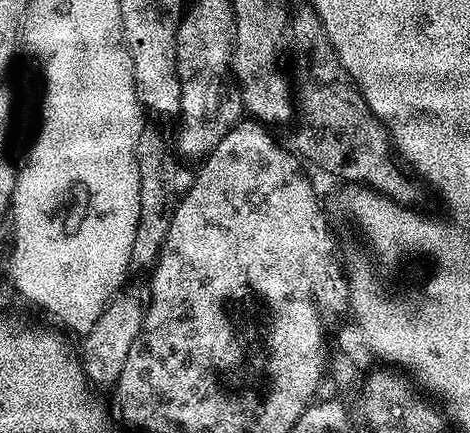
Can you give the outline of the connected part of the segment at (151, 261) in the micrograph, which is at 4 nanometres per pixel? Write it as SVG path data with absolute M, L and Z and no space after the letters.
M148 129L141 132L136 144L136 158L139 169L139 217L128 264L129 272L133 274L144 270L147 272L155 266L180 198L178 165L156 132Z

